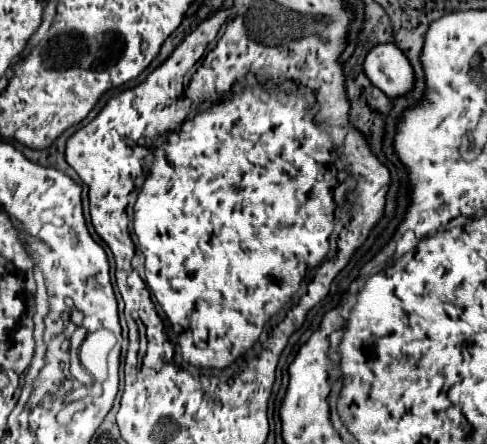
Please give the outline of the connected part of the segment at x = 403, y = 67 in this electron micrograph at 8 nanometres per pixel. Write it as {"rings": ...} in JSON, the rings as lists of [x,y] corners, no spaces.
{"rings":[[[391,42],[375,44],[363,60],[363,70],[367,78],[391,98],[411,90],[415,78],[409,60]]]}

